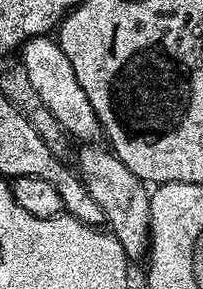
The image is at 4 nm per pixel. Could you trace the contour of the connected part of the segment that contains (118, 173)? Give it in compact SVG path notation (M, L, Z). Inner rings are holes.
M82 145L76 151L78 167L76 174L83 185L92 193L96 205L104 212L105 226L109 234L120 241L120 249L124 249L126 258L131 261L145 260L150 250L150 196L151 188L143 183L120 157L116 157L109 146L94 147L98 145Z

